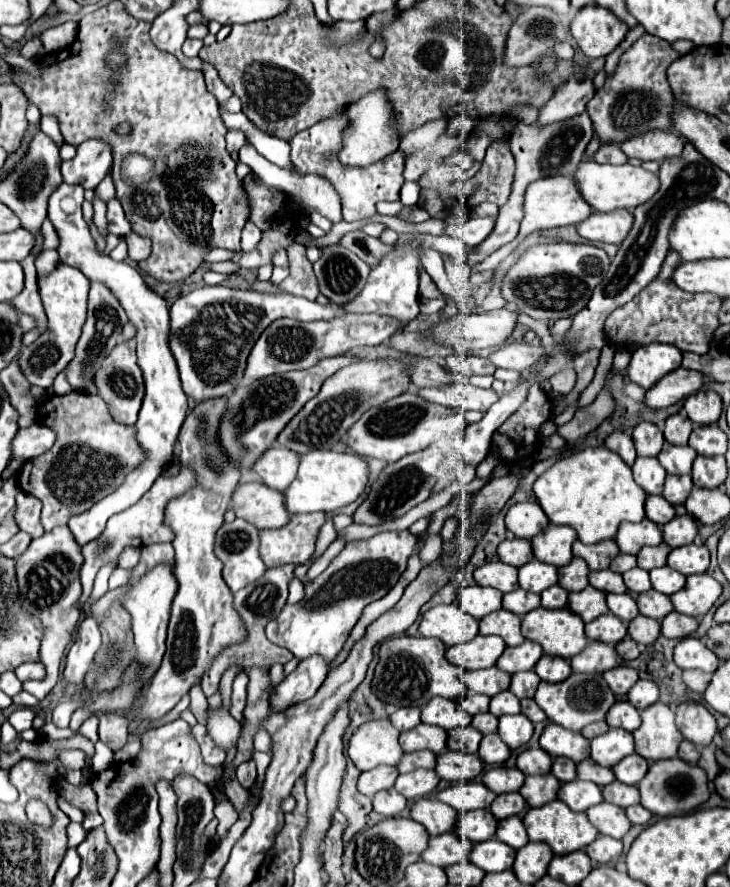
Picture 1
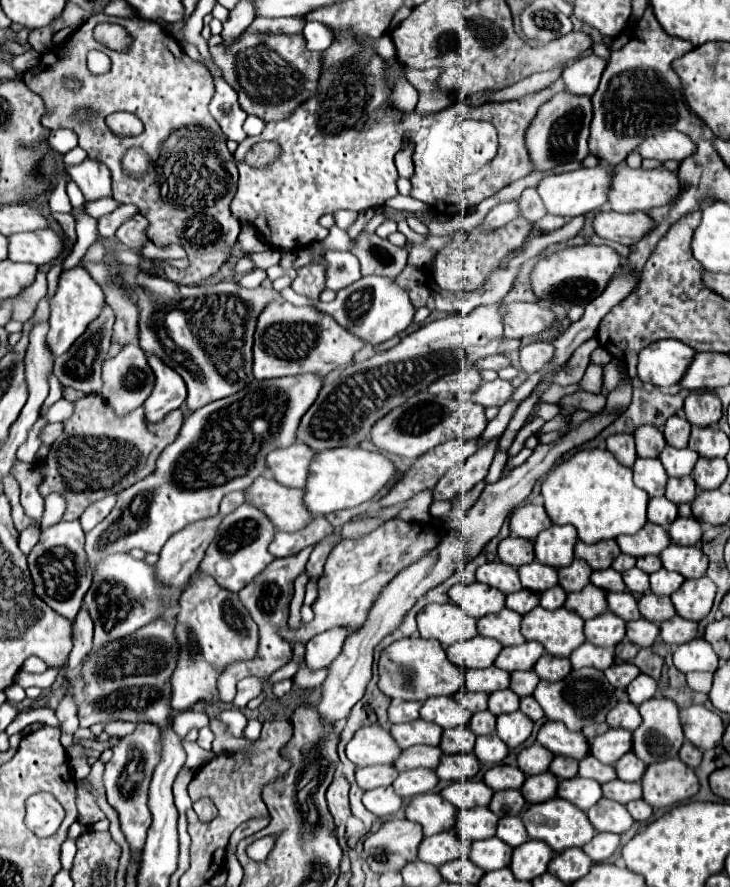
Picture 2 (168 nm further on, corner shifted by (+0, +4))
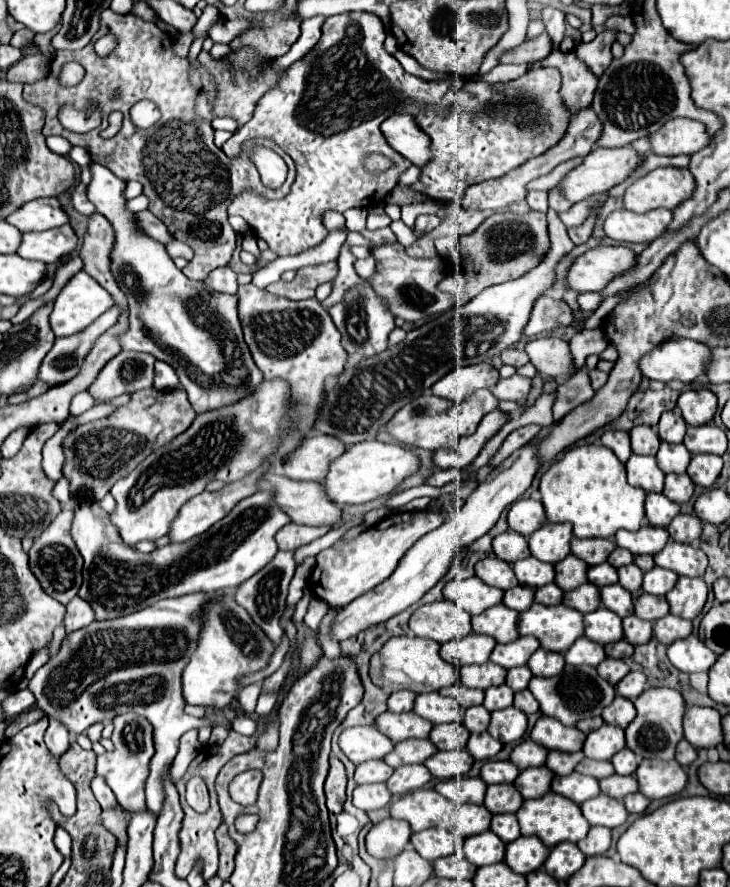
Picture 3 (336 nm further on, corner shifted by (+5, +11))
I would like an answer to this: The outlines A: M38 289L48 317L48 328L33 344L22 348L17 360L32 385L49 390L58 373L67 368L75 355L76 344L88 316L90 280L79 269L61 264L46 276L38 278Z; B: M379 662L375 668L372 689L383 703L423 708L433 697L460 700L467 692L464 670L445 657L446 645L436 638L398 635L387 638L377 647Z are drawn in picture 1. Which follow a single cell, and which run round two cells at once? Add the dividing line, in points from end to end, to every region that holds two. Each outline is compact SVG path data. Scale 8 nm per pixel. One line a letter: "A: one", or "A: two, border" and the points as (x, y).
A: one
B: one

